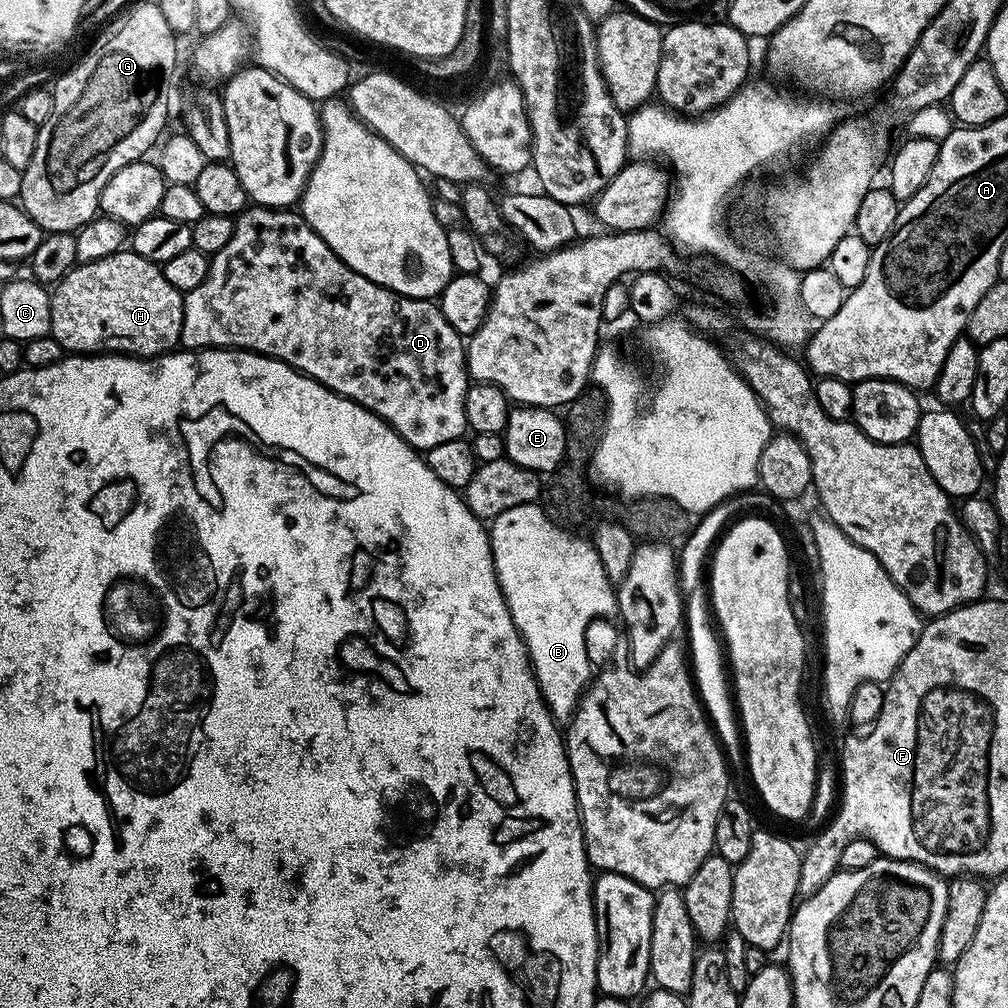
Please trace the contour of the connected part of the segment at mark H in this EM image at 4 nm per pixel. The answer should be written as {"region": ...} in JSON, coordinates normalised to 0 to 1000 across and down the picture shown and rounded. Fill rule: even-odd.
{"region":[[[120,248],[110,250],[107,254],[102,254],[96,258],[84,258],[76,261],[75,265],[70,266],[67,271],[60,278],[60,281],[51,287],[52,295],[52,327],[51,336],[56,336],[63,344],[63,348],[67,351],[95,351],[100,347],[106,347],[111,351],[130,351],[133,353],[157,353],[176,344],[175,340],[180,340],[183,328],[183,295],[176,286],[169,284],[165,280],[160,263],[152,262],[151,259],[141,256],[137,251],[130,248]]]}

